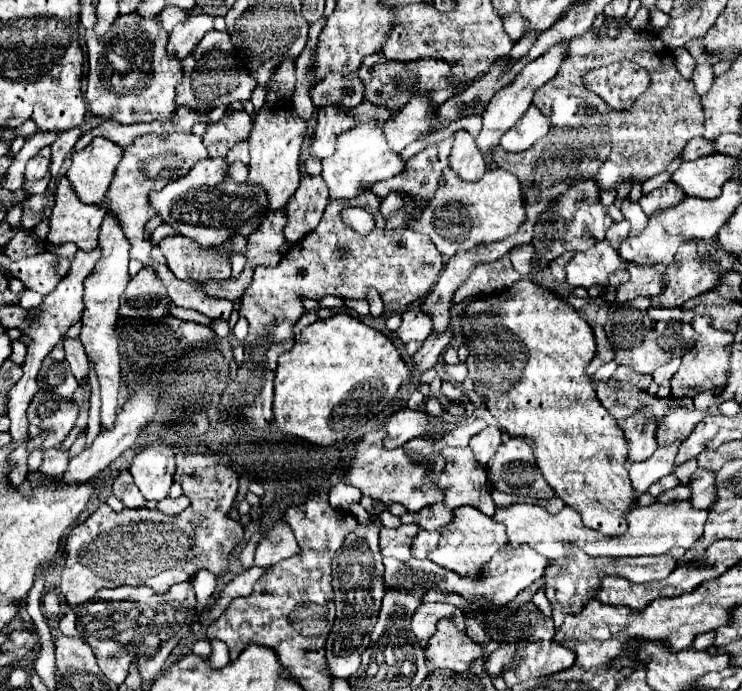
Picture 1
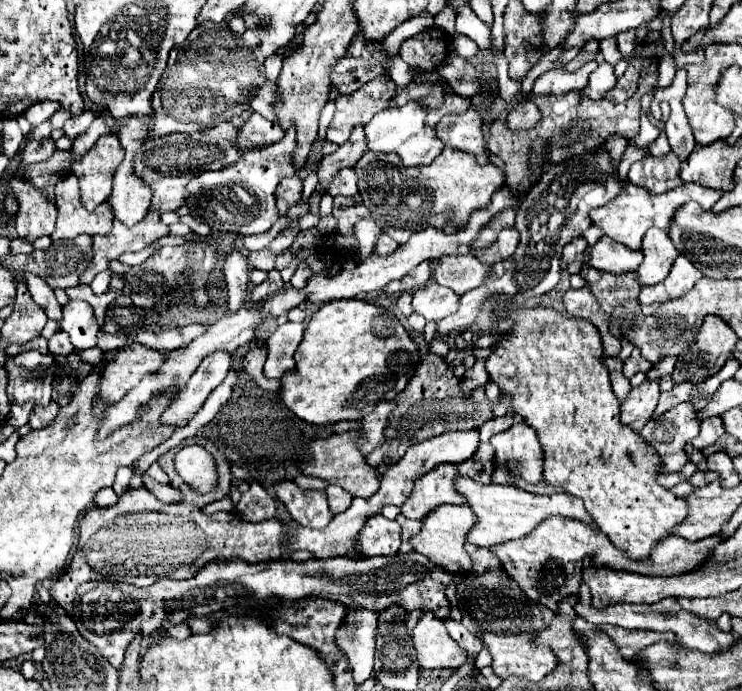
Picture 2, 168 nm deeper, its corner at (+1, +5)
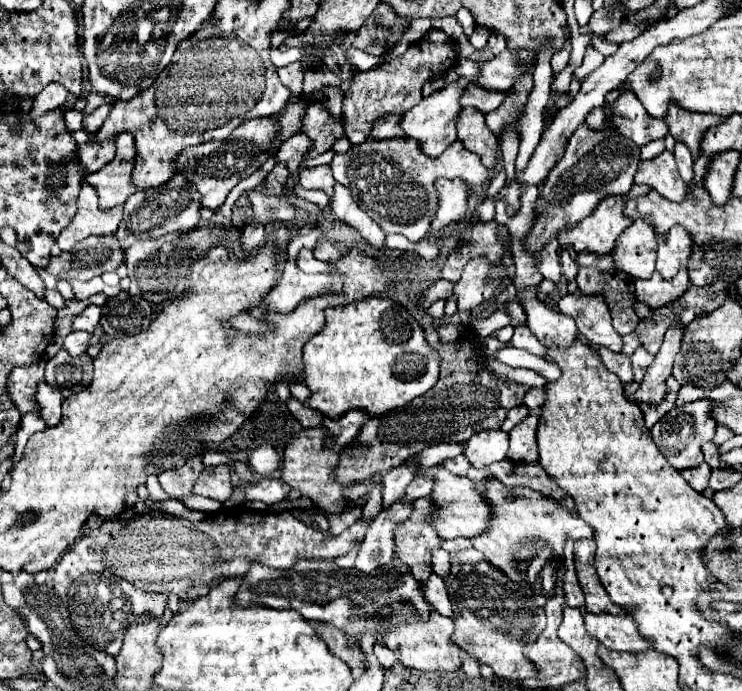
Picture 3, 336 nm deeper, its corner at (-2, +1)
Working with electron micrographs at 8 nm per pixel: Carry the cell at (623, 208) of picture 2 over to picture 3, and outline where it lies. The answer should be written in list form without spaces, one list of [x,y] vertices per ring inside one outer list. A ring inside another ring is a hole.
[[[634,185],[626,197],[614,195],[614,197],[608,197],[608,199],[600,201],[598,207],[592,211],[592,215],[588,215],[586,219],[582,219],[580,223],[576,223],[574,227],[570,227],[570,229],[566,229],[566,231],[560,231],[560,237],[558,237],[560,245],[562,245],[562,247],[574,245],[576,253],[580,253],[580,251],[590,251],[590,253],[596,253],[596,255],[606,255],[606,253],[610,253],[612,247],[614,247],[614,241],[618,239],[618,235],[622,233],[622,229],[626,229],[626,227],[630,227],[630,225],[634,223],[632,217],[624,215],[624,203],[626,203],[630,197],[648,195],[648,191],[650,191],[650,187]]]

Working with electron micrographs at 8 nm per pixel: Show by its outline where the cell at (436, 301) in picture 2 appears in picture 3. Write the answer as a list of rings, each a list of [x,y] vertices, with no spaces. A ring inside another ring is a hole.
[[[474,257],[468,261],[464,267],[462,279],[454,285],[454,295],[456,295],[456,305],[458,311],[474,311],[480,303],[490,299],[492,295],[498,293],[498,285],[484,283],[486,273],[498,263],[488,263],[482,257]]]

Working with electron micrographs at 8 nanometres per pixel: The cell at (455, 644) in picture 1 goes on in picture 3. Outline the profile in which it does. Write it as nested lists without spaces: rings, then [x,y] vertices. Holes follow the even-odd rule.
[[[436,611],[430,615],[430,621],[426,623],[408,623],[400,625],[392,631],[384,633],[384,643],[390,649],[400,649],[402,653],[402,665],[416,669],[416,671],[456,671],[462,667],[460,661],[460,649],[452,641],[454,623],[448,617],[438,615]]]

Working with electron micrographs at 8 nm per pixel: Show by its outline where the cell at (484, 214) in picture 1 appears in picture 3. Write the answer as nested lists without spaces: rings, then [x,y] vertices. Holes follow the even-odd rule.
[[[408,137],[390,141],[366,139],[362,145],[350,147],[348,153],[334,155],[330,167],[334,179],[352,191],[358,207],[364,209],[384,233],[400,233],[412,243],[418,243],[430,231],[432,215],[438,207],[438,191],[434,189],[438,177],[462,179],[478,197],[486,195],[484,185],[488,183],[488,169],[484,169],[480,157],[466,151],[460,141],[454,141],[440,157],[430,159],[420,151],[420,145]]]

